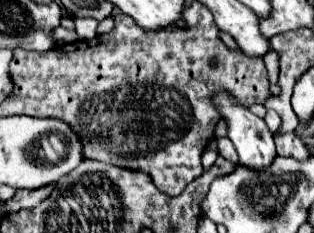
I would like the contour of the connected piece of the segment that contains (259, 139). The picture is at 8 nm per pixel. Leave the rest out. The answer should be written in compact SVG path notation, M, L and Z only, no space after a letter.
M220 91L214 103L228 123L228 137L238 151L240 165L248 169L270 167L276 159L276 147L266 123L252 115L248 107L236 103L226 91Z

